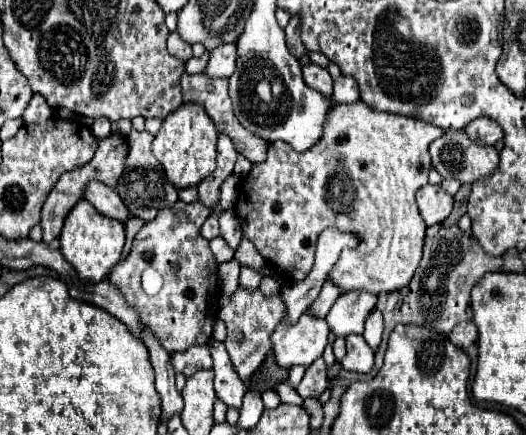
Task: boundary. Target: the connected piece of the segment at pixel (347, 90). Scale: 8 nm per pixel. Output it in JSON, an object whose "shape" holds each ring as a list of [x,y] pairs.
{"shape":[[[342,75],[338,81],[334,81],[334,95],[332,95],[332,99],[336,103],[356,103],[356,101],[360,101],[358,83],[354,83],[354,79]]]}

